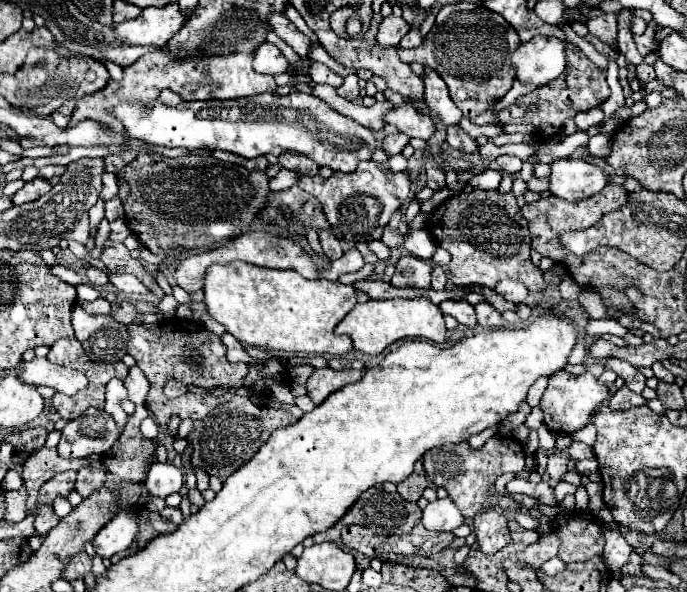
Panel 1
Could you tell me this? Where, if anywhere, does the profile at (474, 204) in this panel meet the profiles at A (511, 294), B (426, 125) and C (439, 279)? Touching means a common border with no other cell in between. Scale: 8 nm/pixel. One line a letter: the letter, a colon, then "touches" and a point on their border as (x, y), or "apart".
A: touches (514, 278)
B: apart
C: touches (447, 276)

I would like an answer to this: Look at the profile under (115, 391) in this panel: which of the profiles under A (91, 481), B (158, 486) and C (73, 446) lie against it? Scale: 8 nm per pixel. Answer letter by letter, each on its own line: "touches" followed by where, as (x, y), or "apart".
A: apart
B: apart
C: touches (113, 417)

